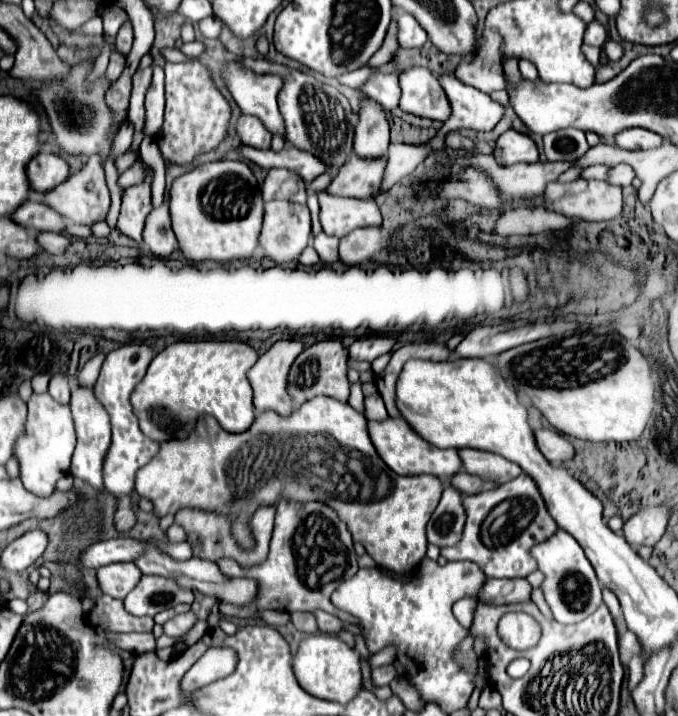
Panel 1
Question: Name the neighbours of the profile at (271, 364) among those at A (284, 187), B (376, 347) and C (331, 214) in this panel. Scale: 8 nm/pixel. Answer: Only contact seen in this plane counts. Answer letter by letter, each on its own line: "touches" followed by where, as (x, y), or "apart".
A: apart
B: apart
C: apart

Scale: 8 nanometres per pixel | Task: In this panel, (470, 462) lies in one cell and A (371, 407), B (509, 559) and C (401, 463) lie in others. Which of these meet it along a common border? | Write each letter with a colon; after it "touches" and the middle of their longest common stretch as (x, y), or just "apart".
A: apart
B: touches (510, 479)
C: touches (459, 459)

